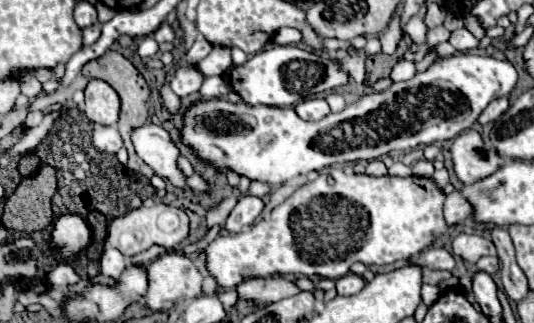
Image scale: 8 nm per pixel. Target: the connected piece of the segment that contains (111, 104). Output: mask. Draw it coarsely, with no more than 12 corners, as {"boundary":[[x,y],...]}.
{"boundary":[[89,80],[85,114],[93,124],[115,126],[119,96],[103,80]]}

